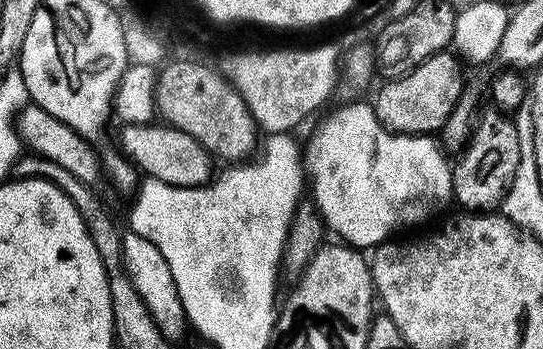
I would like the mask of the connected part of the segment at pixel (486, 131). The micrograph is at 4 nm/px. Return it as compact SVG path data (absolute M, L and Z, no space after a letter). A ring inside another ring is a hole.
M483 108L478 114L468 151L453 166L453 200L464 206L461 207L464 209L485 208L494 198L501 201L506 195L518 160L519 143L513 120L502 119L491 109Z

